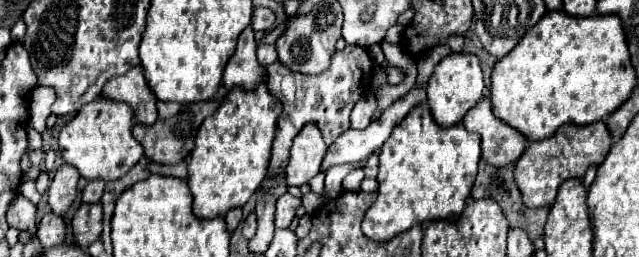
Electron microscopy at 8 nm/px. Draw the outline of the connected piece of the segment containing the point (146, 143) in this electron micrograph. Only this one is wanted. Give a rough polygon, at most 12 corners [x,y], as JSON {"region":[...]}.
{"region":[[196,102],[132,134],[148,160],[178,164],[220,102]]}

